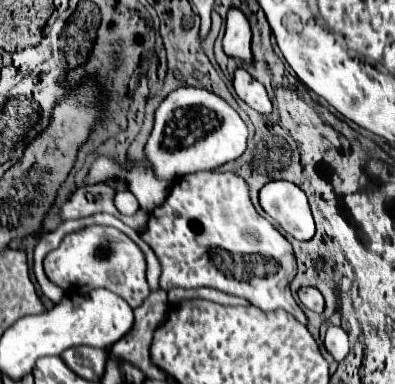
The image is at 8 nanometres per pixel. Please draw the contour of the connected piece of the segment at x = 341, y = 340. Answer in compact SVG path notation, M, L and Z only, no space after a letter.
M329 326L325 332L325 348L337 362L341 362L349 352L347 332L341 326Z

